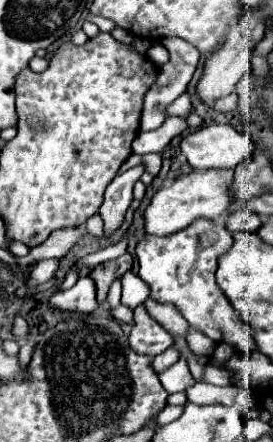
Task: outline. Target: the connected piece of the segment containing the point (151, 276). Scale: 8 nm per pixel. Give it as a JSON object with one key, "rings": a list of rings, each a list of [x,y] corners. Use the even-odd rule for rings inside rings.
{"rings":[[[199,220],[187,230],[167,238],[147,234],[135,250],[139,258],[139,278],[149,286],[151,298],[155,302],[173,304],[181,316],[205,336],[233,346],[239,354],[253,354],[257,350],[257,342],[253,338],[251,326],[241,320],[241,314],[227,302],[227,298],[223,298],[223,292],[215,286],[217,258],[219,254],[227,252],[229,246],[231,234],[213,220]]]}

